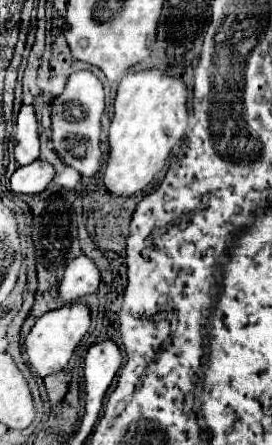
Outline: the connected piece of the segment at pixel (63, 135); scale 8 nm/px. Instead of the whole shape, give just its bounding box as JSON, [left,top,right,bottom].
[51,72,105,176]

